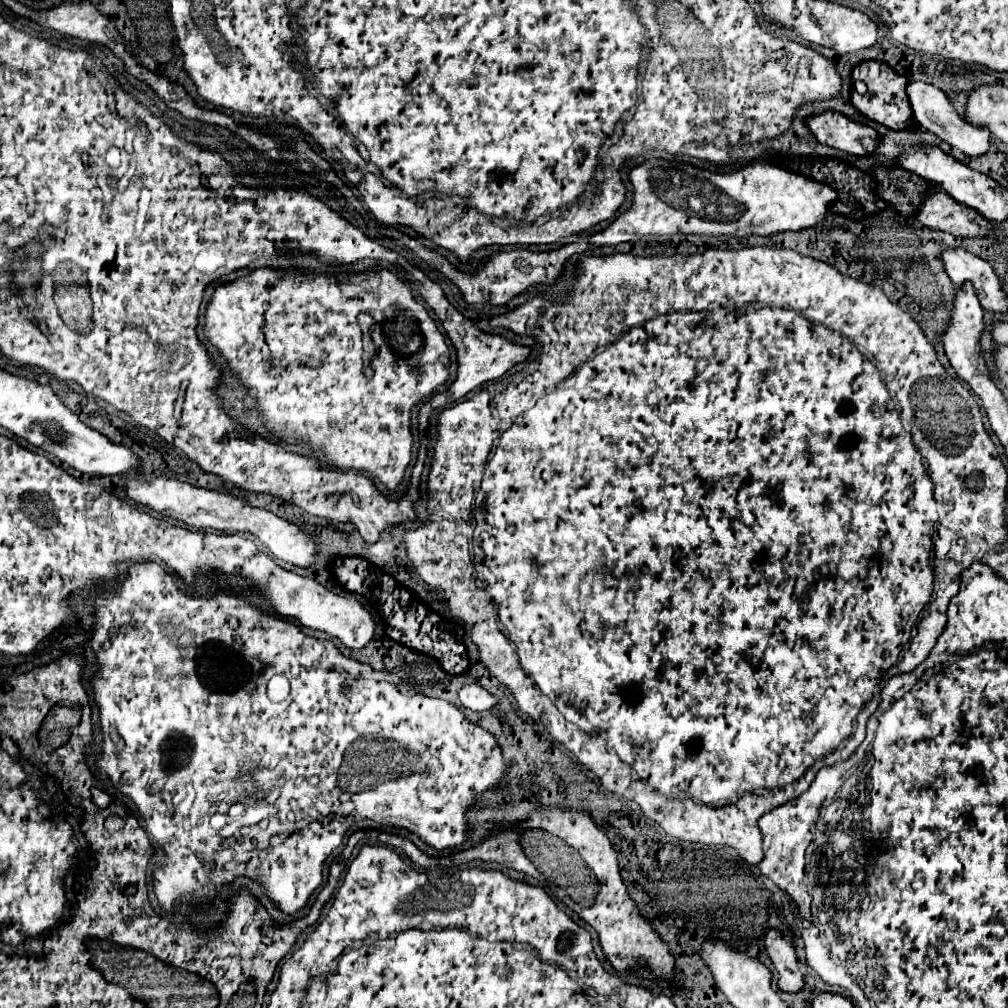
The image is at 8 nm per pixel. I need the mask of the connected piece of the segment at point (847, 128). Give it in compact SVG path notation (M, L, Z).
M823 112L819 116L811 116L805 124L821 144L859 158L871 156L881 140L871 126L853 122L839 112Z

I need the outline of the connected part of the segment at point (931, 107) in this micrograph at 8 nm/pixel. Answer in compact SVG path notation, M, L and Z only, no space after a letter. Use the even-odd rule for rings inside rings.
M909 82L907 96L909 96L911 108L913 108L913 118L917 120L919 126L937 134L941 140L945 140L953 148L959 148L963 154L967 154L971 158L977 158L977 156L983 156L989 152L989 142L991 142L989 128L975 126L975 124L967 122L965 116L959 116L957 110L953 108L951 100L947 98L947 94L941 88L933 86L933 84L925 84L925 82Z

